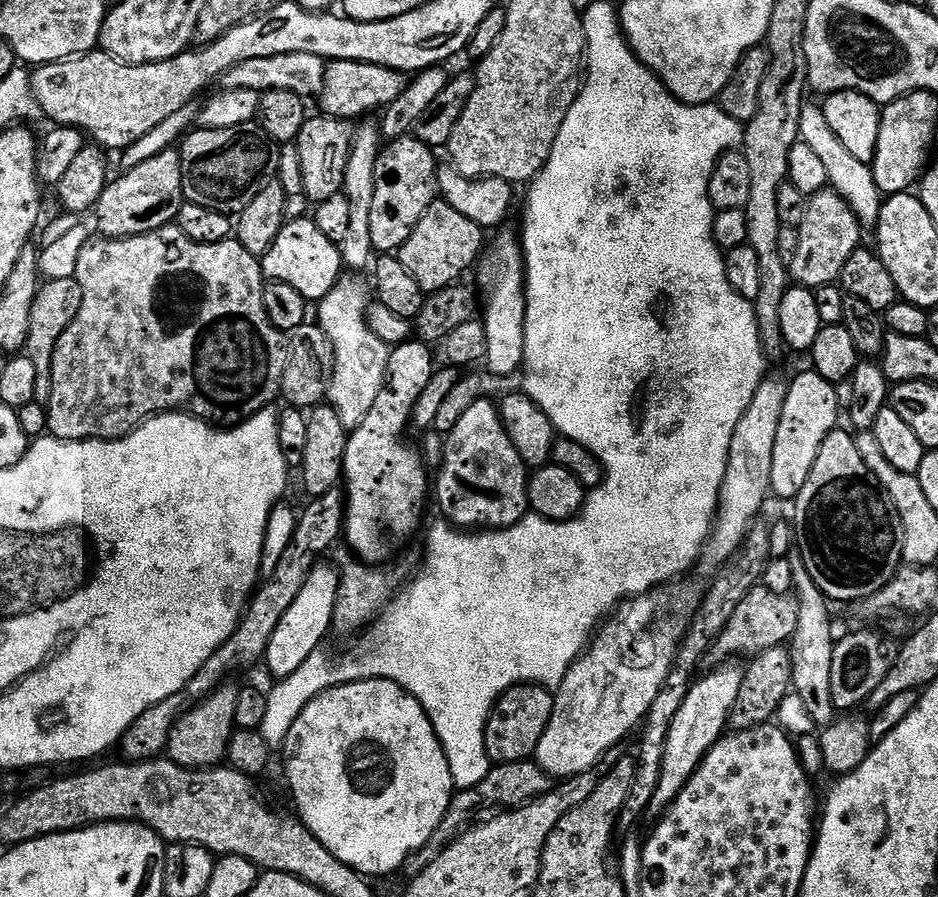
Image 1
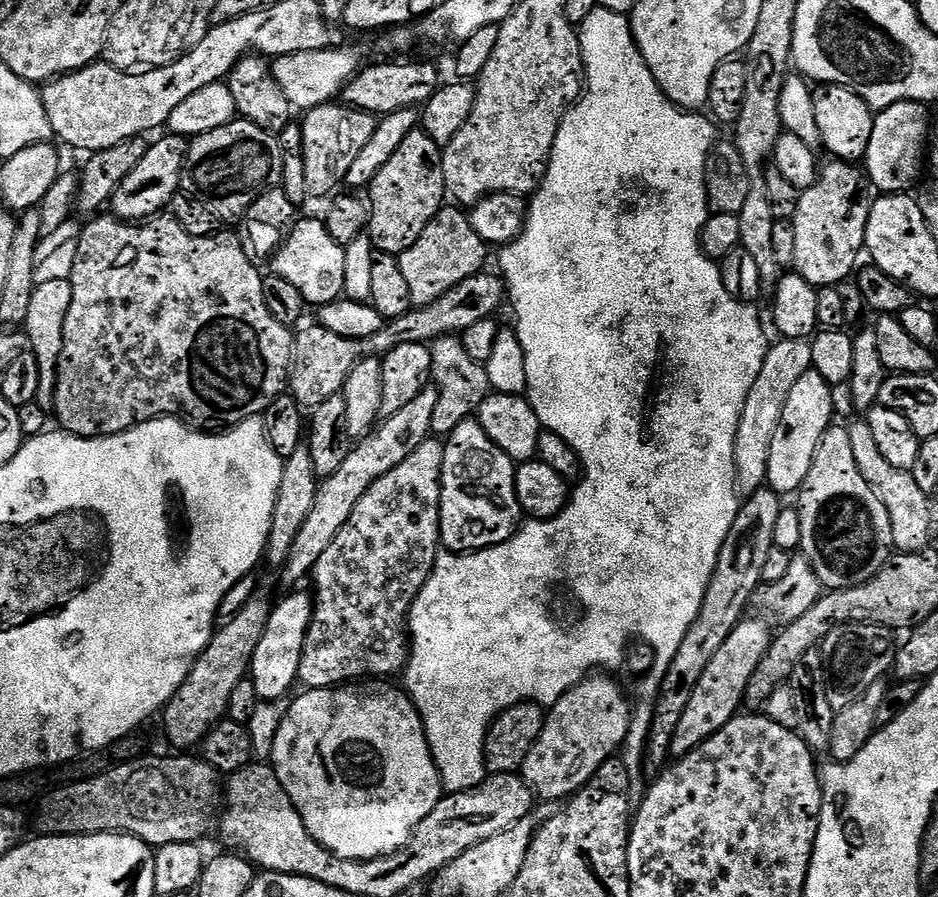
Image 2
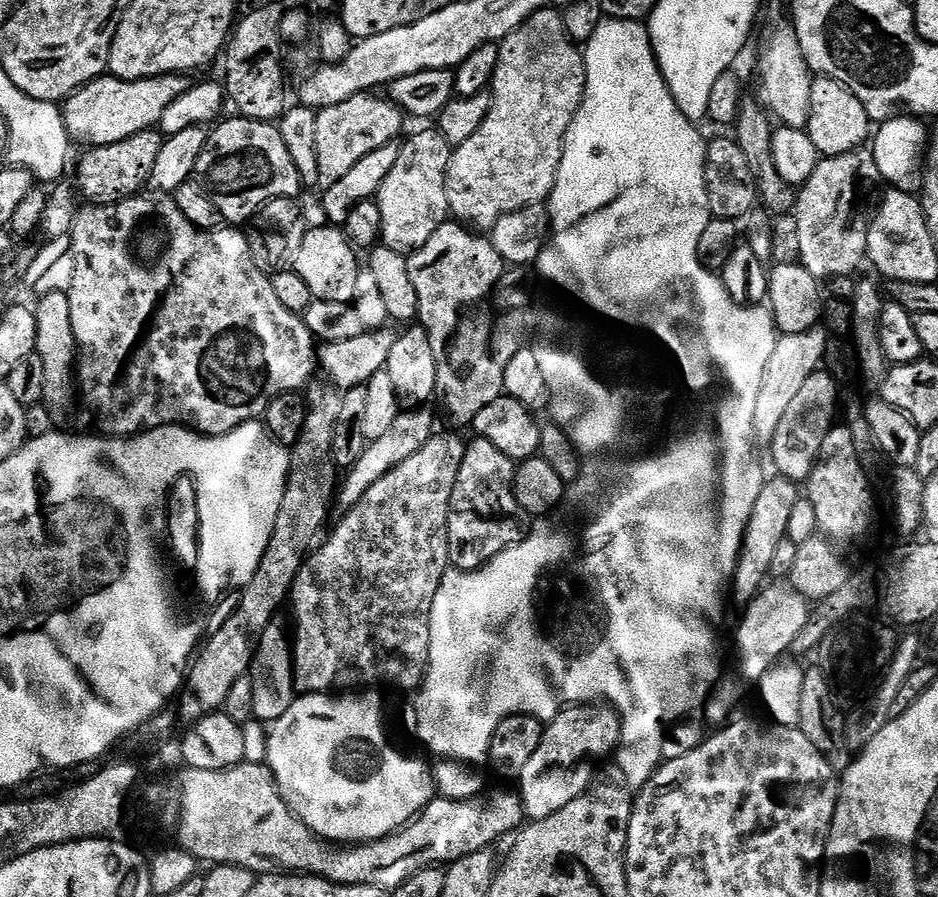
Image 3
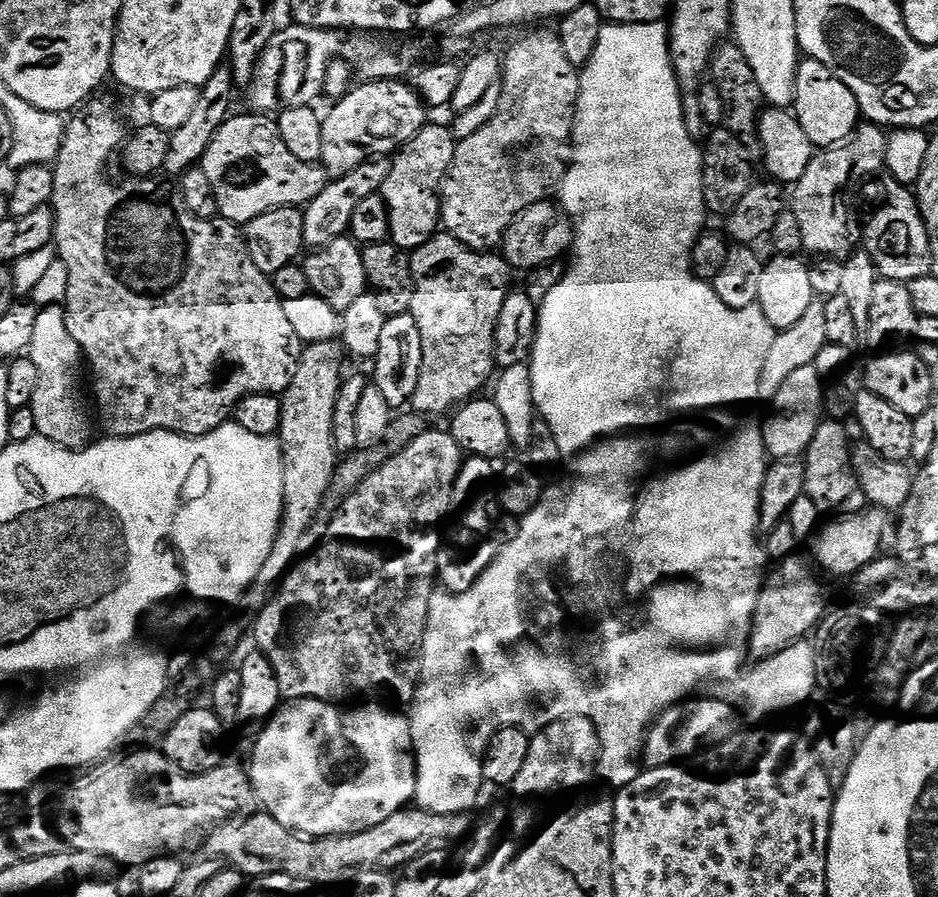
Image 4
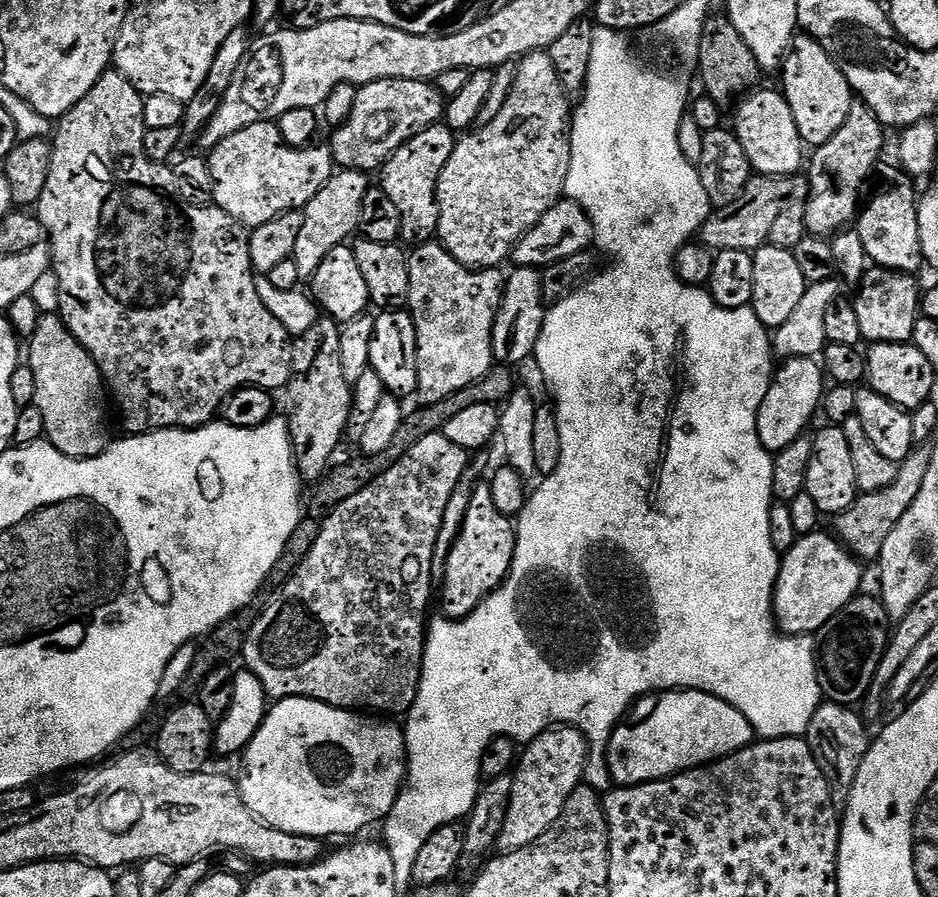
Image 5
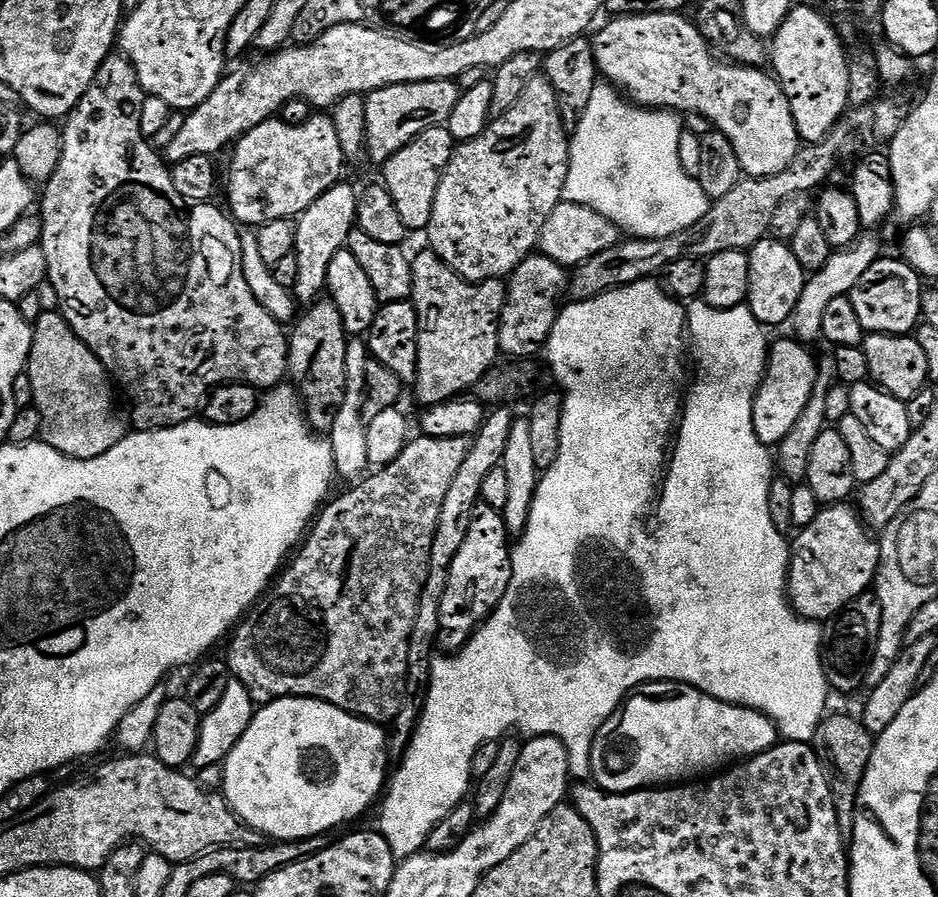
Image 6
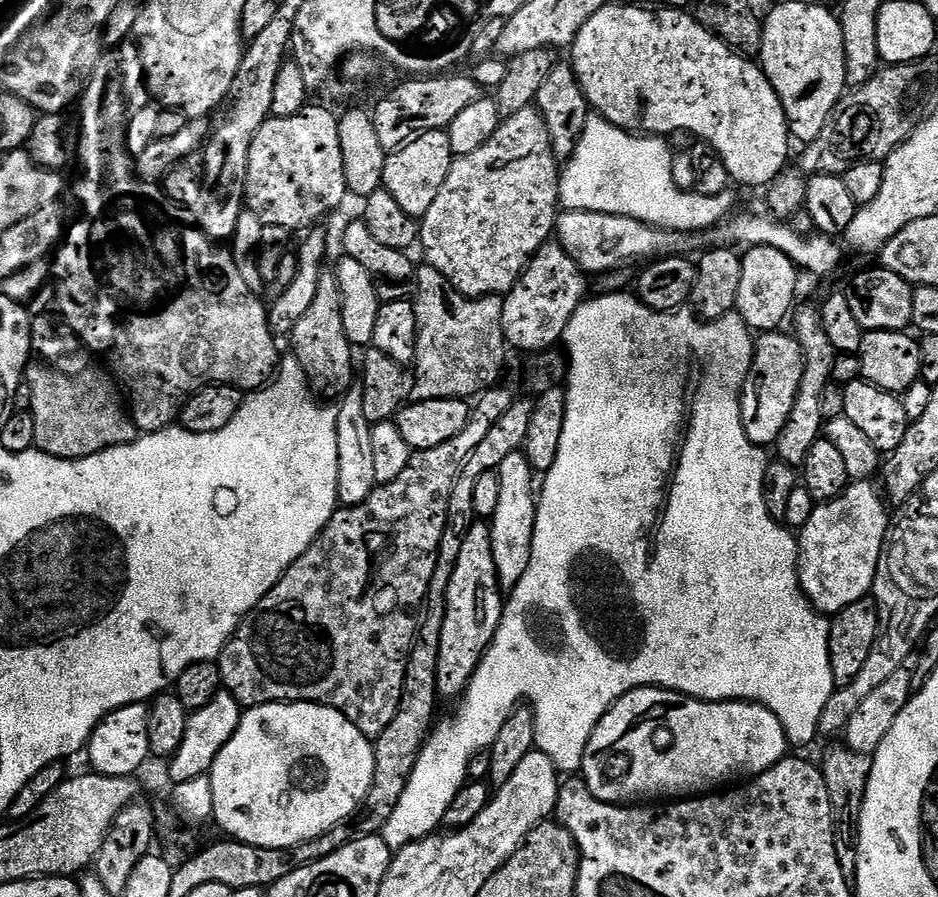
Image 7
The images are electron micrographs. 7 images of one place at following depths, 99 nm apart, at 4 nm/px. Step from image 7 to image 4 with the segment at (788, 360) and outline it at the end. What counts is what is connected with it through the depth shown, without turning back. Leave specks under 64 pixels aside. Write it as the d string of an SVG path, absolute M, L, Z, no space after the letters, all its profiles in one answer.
M807 364L787 373L783 379L772 400L772 413L769 414L768 421L763 421L762 424L764 450L773 461L795 460L807 453L810 442L814 442L814 434L822 423L824 407L826 384L815 364Z

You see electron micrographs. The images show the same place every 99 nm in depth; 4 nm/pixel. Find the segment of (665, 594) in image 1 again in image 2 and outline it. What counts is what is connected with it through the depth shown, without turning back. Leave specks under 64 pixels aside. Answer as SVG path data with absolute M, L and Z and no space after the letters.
M589 675L581 684L564 692L556 704L551 705L542 734L538 742L534 742L522 769L524 781L532 785L535 795L541 801L564 802L575 796L607 760L613 759L621 751L622 745L627 741L628 732L632 729L634 708L633 705L628 705L623 690L608 676L611 675Z

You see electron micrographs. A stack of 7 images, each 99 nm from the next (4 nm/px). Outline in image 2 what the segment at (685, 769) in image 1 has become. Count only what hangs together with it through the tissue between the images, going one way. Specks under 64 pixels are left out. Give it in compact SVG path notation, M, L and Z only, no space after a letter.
M751 618L741 620L734 634L726 638L722 650L714 654L710 666L706 666L706 674L702 674L697 688L694 689L690 703L686 706L686 714L682 714L678 734L674 734L671 750L673 757L683 758L687 752L692 752L700 744L705 744L714 733L726 726L726 722L730 722L733 716L741 711L750 674L758 670L758 662L762 662L774 635L773 629L768 629L767 619L756 619L760 620L751 620Z

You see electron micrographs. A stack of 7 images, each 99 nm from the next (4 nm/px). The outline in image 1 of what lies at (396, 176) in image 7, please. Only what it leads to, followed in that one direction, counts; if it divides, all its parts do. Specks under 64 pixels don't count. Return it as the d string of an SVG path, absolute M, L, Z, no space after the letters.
M400 136L381 147L374 170L374 202L370 205L370 242L380 254L399 253L400 247L422 222L422 214L438 199L437 153L415 136Z

